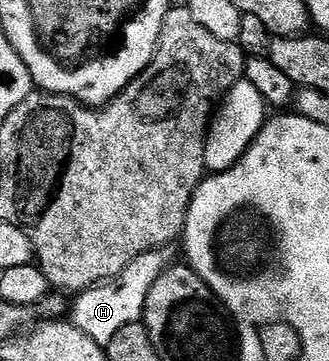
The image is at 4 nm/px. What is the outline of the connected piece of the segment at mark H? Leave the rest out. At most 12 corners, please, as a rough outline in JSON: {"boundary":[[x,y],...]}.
{"boundary":[[167,249],[74,296],[70,322],[104,345],[142,320]]}

